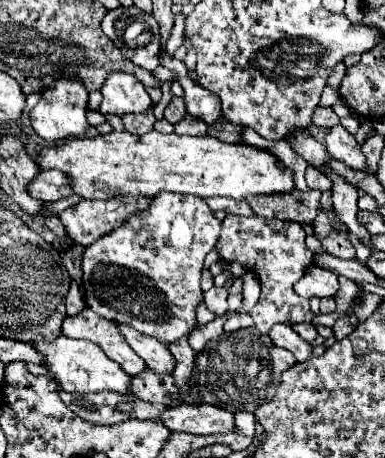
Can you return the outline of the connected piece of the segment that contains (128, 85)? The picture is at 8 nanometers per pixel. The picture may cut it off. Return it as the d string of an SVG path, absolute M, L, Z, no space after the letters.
M110 72L100 92L104 96L100 104L102 114L124 116L130 112L144 112L152 106L144 84L136 76L124 72Z

